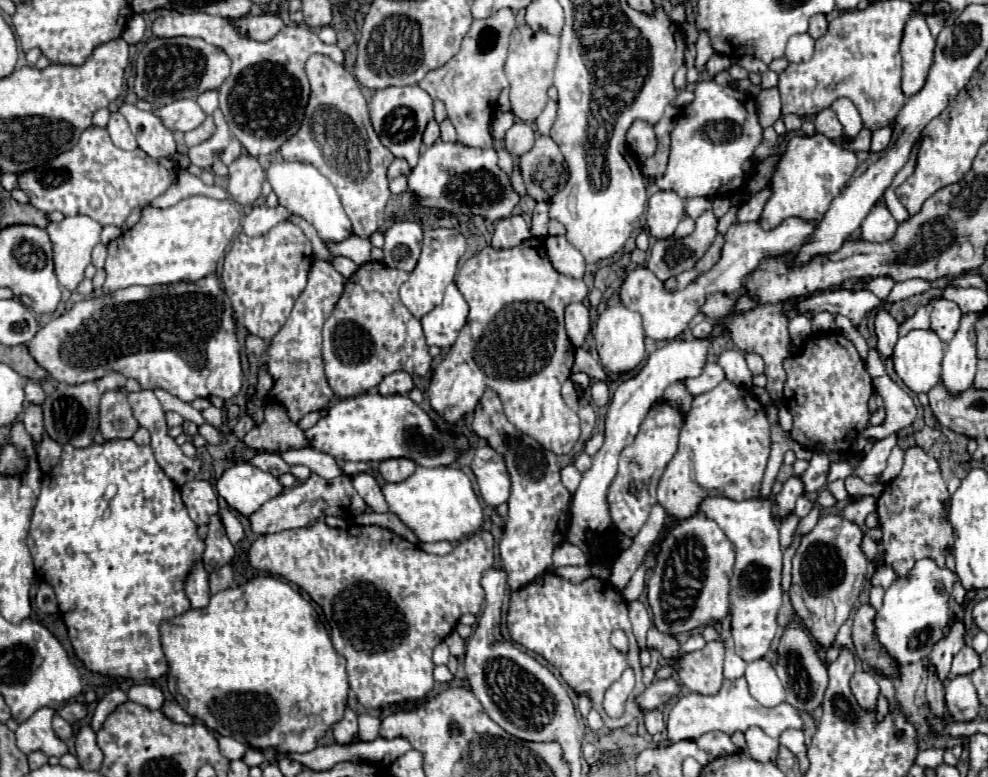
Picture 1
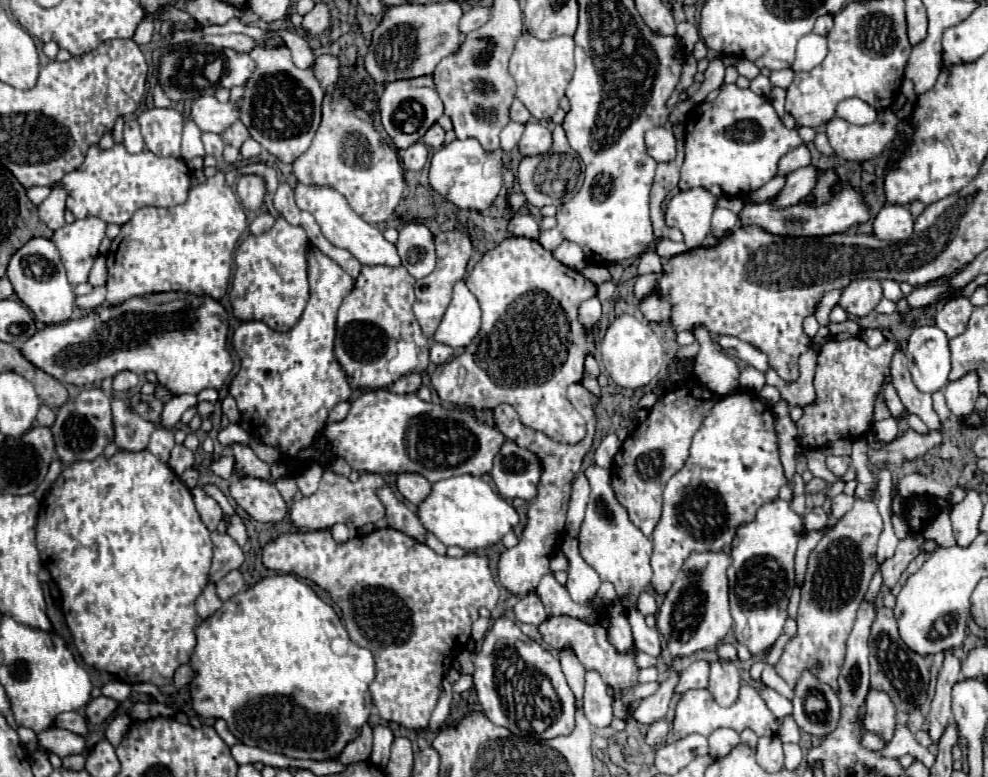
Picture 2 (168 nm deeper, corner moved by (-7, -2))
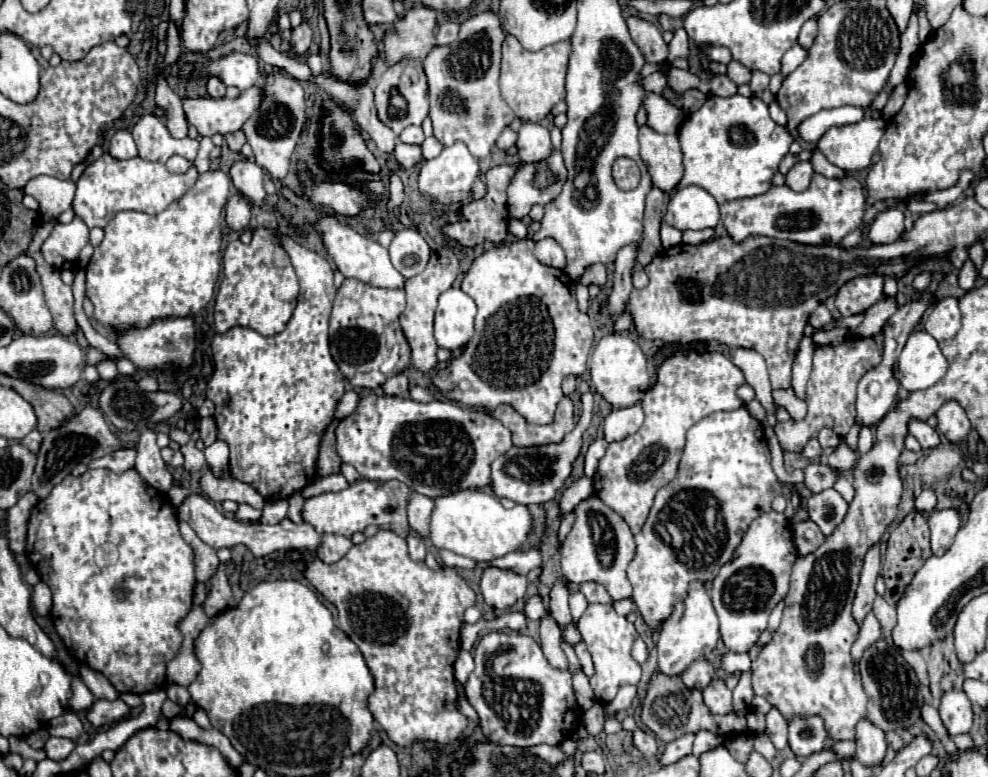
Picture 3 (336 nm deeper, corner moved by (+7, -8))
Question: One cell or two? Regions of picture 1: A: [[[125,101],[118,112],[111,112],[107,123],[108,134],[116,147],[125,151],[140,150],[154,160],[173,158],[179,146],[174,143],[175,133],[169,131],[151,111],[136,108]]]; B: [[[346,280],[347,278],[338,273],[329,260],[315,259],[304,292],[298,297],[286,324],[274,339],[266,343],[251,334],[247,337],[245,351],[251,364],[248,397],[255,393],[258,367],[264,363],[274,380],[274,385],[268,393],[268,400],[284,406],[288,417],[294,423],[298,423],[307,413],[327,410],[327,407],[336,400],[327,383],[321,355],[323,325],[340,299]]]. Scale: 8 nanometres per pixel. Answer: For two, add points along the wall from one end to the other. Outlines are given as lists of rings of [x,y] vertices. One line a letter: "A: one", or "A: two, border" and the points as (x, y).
A: two, border (118, 111), (127, 122), (138, 147)
B: one

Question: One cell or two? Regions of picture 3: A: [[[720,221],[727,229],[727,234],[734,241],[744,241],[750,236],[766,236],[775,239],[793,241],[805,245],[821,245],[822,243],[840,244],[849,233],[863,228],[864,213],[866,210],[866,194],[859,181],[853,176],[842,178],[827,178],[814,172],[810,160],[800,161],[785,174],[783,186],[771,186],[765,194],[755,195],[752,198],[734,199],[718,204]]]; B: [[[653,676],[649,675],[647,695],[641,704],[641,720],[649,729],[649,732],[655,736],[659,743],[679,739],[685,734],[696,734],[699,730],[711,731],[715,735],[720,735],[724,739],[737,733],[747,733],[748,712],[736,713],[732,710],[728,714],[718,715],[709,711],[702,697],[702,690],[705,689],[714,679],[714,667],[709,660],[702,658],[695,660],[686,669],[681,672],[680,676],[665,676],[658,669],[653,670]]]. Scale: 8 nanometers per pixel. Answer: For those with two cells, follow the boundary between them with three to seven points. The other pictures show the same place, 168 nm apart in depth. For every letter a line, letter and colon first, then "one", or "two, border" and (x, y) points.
A: two, border (814, 172), (805, 190), (795, 191), (786, 184), (784, 185)
B: two, border (680, 675), (680, 678), (687, 686), (701, 691)

